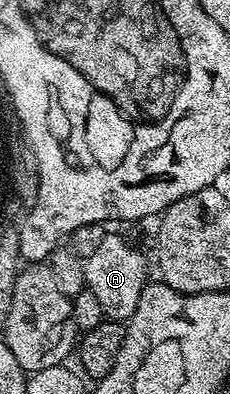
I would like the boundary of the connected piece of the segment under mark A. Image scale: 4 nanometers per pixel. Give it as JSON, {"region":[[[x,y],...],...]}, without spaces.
{"region":[[[104,233],[101,245],[95,249],[83,263],[85,272],[85,288],[97,296],[101,303],[104,319],[126,323],[137,308],[137,300],[141,300],[141,292],[147,287],[147,262],[143,254],[135,246],[130,246],[119,234]]]}

